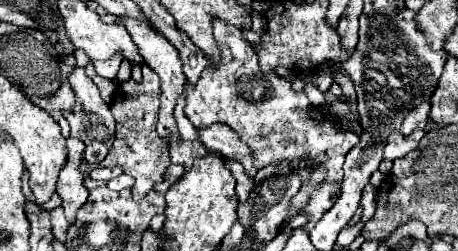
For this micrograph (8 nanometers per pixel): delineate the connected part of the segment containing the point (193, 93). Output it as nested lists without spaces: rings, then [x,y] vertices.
[[[214,18],[214,40],[220,50],[220,62],[210,64],[208,70],[200,76],[200,80],[188,88],[186,92],[186,116],[196,128],[208,128],[214,122],[224,122],[234,128],[242,142],[250,146],[256,158],[256,166],[264,168],[268,164],[276,164],[280,160],[288,160],[292,168],[302,176],[308,178],[310,172],[310,158],[316,164],[326,164],[328,178],[324,186],[312,194],[308,206],[302,210],[310,216],[310,222],[304,225],[308,232],[314,227],[334,204],[332,196],[340,194],[338,182],[342,182],[342,164],[352,146],[356,146],[358,136],[352,132],[340,130],[334,122],[330,122],[331,115],[316,110],[306,94],[296,94],[290,88],[290,82],[276,76],[276,74],[262,74],[258,66],[258,56],[244,38],[242,30]]]

